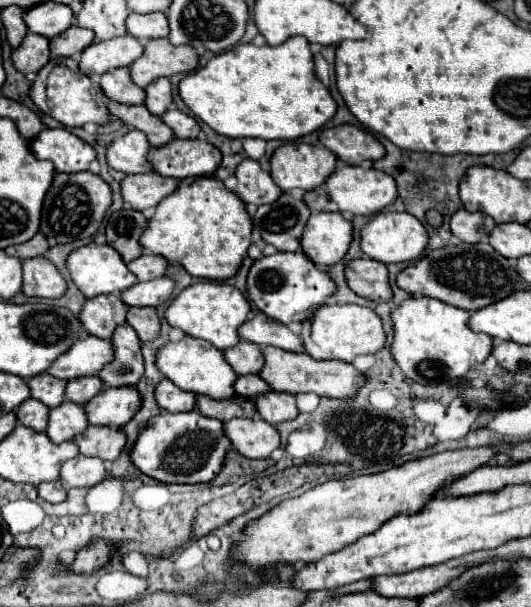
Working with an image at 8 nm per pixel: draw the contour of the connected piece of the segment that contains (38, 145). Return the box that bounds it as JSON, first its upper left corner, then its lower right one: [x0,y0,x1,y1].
[29,128,95,174]

